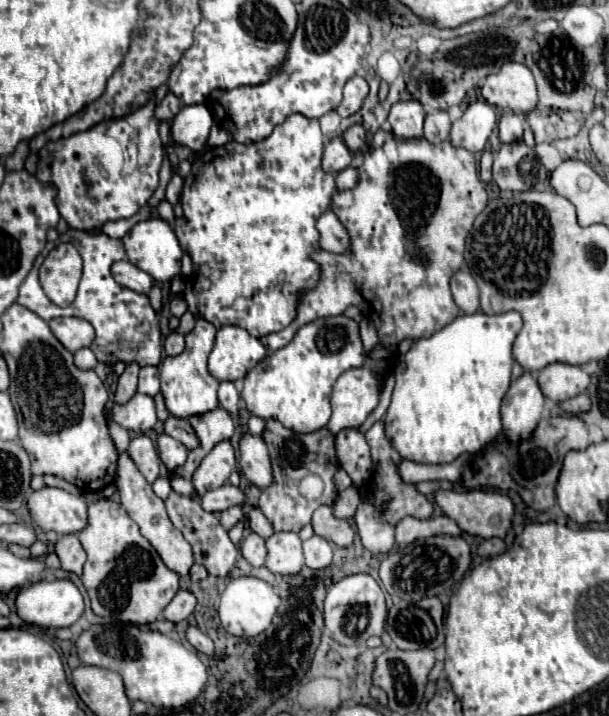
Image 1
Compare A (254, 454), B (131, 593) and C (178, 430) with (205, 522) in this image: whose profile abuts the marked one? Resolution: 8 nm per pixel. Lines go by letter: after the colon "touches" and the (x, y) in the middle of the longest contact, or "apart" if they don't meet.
A: apart
B: apart
C: apart

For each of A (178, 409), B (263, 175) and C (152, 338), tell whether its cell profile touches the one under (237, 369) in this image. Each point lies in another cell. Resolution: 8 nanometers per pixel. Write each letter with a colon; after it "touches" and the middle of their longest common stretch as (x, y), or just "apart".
A: touches (207, 359)
B: touches (241, 328)
C: apart

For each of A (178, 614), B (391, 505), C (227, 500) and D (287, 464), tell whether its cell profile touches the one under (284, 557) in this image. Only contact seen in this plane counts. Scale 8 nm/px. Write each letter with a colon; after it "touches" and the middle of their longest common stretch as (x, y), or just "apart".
A: apart
B: apart
C: apart
D: touches (287, 531)

